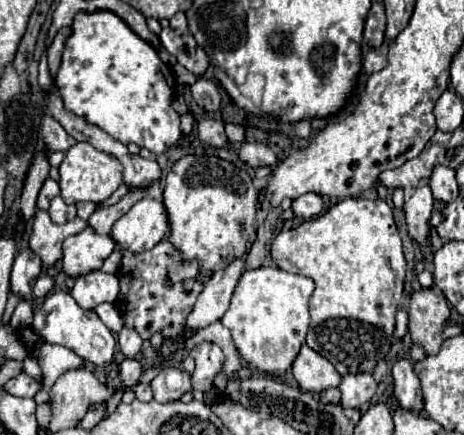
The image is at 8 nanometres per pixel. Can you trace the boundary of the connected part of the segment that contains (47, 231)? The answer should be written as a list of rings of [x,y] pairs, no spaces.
[[[37,209],[31,225],[29,247],[39,255],[43,267],[53,267],[61,259],[61,245],[67,237],[81,233],[87,227],[87,221],[75,217],[65,225],[57,225],[51,221],[47,211]]]

